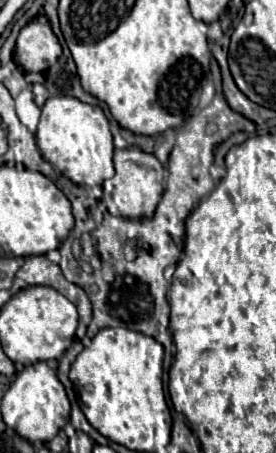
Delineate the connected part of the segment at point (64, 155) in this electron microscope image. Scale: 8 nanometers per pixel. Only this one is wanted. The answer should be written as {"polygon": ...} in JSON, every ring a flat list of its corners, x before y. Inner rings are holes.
{"polygon":[[55,96,41,108,41,122,35,132,37,146,47,162,79,186,99,186,113,172,113,136,101,106,81,102,73,96]]}

